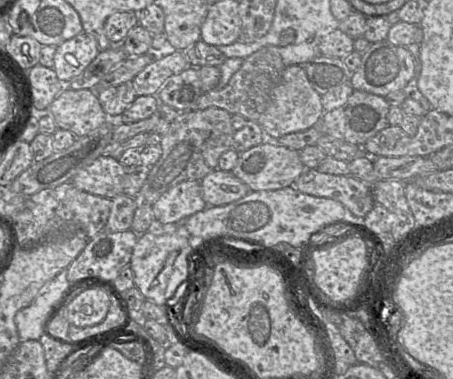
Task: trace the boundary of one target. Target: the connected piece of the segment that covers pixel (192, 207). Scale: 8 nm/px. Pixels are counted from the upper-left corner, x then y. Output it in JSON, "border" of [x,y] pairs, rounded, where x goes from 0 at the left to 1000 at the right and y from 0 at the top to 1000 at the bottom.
{"border":[[[402,478],[360,509],[338,541],[342,594],[391,594],[455,546],[442,478]]]}

